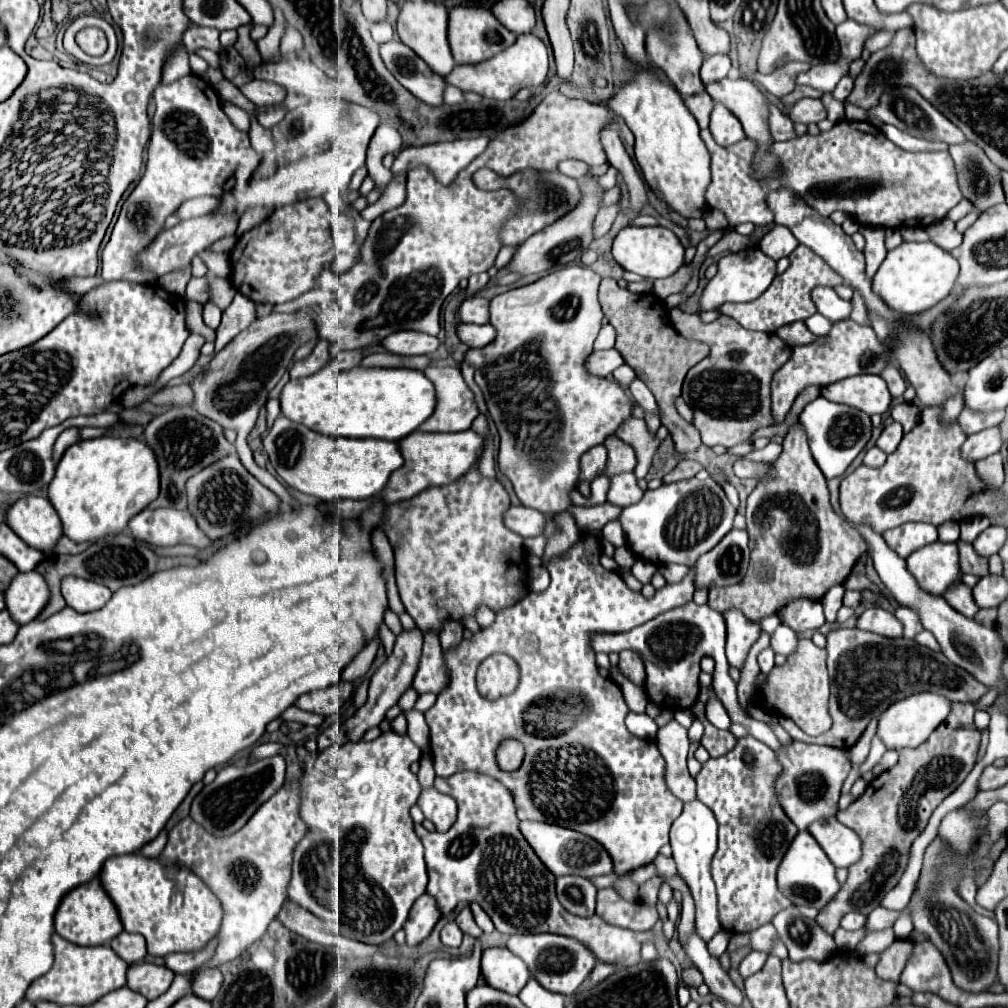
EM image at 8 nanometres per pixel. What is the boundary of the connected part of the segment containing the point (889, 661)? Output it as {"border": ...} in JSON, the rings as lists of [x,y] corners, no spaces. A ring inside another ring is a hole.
{"border":[[[839,628],[827,634],[827,668],[831,678],[829,714],[833,718],[833,726],[829,732],[813,738],[801,732],[789,718],[779,716],[779,724],[793,740],[847,750],[861,738],[873,716],[901,700],[901,696],[909,696],[909,692],[945,692],[953,702],[977,702],[989,692],[985,684],[975,680],[967,670],[949,662],[941,652],[923,648],[913,640],[893,640],[857,628]]]}

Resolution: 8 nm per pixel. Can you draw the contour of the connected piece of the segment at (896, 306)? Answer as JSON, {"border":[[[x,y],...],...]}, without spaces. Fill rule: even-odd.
{"border":[[[903,242],[895,250],[887,252],[881,268],[873,276],[873,290],[883,296],[885,304],[893,310],[915,316],[945,300],[957,286],[959,262],[933,242]]]}

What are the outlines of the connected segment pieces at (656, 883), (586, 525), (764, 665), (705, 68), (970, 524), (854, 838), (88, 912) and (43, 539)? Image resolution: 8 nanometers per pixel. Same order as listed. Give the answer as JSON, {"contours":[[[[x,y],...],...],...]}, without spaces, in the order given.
{"contours":[[[[659,878],[647,880],[647,882],[639,888],[639,898],[641,898],[641,902],[645,902],[645,904],[649,904],[649,906],[655,906],[655,904],[657,904],[659,888],[661,888],[661,880],[659,880]]],[[[605,502],[605,504],[601,504],[601,506],[591,506],[591,508],[569,506],[567,512],[573,514],[573,518],[575,518],[575,522],[577,522],[577,528],[579,528],[581,532],[585,532],[585,530],[591,530],[591,528],[601,530],[609,520],[615,520],[615,518],[619,516],[621,508]]],[[[765,648],[761,654],[759,654],[759,666],[761,666],[761,672],[767,674],[773,666],[775,666],[775,652],[771,648]]],[[[727,54],[709,56],[701,66],[701,80],[705,84],[709,84],[709,80],[721,80],[727,76],[729,68],[731,68],[731,60]]],[[[985,516],[973,518],[973,520],[963,520],[961,522],[961,540],[963,542],[973,542],[977,538],[977,534],[981,534],[989,524],[991,522]]],[[[837,818],[811,824],[809,832],[821,844],[835,868],[849,868],[861,860],[861,840],[857,832],[843,826]]],[[[95,876],[87,884],[77,886],[71,890],[59,904],[57,914],[55,914],[55,932],[61,934],[65,940],[75,942],[79,946],[99,946],[107,944],[113,938],[117,938],[123,932],[123,924],[119,920],[119,912],[109,896],[105,896],[105,888]]],[[[23,496],[7,510],[7,526],[31,548],[51,556],[63,538],[61,518],[47,498]]]]}

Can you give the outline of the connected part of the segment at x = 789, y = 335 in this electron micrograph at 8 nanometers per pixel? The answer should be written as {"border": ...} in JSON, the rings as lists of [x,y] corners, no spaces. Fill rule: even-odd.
{"border":[[[805,322],[787,324],[785,328],[779,328],[775,334],[781,336],[781,340],[785,340],[789,346],[807,346],[807,344],[821,342],[821,340],[817,340],[815,334],[809,332],[809,328],[805,326]]]}

